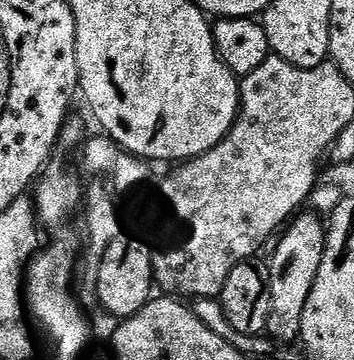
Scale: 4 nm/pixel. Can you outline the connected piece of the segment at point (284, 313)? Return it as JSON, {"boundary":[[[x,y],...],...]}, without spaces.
{"boundary":[[[316,213],[304,214],[297,214],[287,224],[286,230],[279,236],[280,244],[272,255],[272,267],[267,268],[270,285],[270,317],[267,334],[277,344],[297,342],[300,339],[302,313],[306,313],[306,301],[310,297],[310,289],[314,289],[314,277],[318,277],[318,265],[322,265],[324,256],[325,220]]]}

